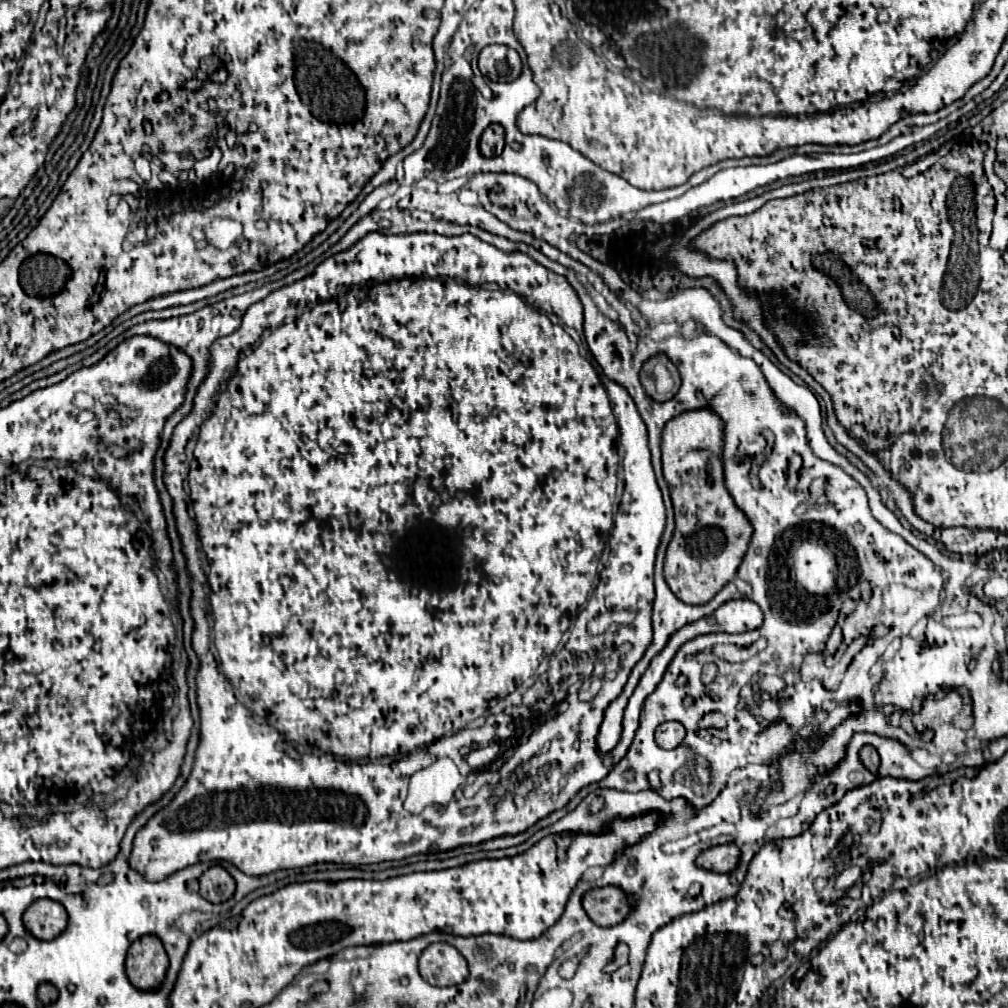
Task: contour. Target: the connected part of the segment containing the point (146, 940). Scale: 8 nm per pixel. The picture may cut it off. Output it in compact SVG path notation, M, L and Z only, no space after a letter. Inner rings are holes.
M141 936L127 952L127 976L141 990L155 990L165 978L169 960L157 936Z

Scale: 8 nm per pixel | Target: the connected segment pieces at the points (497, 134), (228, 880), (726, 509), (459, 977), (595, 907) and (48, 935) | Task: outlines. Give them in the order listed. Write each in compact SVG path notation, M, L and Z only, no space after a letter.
M491 124L483 132L483 136L479 140L479 150L487 158L501 154L501 150L503 150L503 128L499 124Z
M211 866L201 878L199 878L199 886L201 886L201 896L213 904L221 904L225 900L229 900L235 892L235 880L231 878L231 874L223 868L223 866Z
M709 408L683 412L663 428L663 474L675 508L675 532L667 546L663 576L671 592L685 604L707 604L733 580L753 532L723 484L721 450L723 422Z
M437 942L423 950L419 956L419 972L433 986L453 986L469 976L467 960L447 942Z
M603 886L583 894L583 908L587 916L599 926L619 924L629 914L625 894L615 886Z
M35 900L23 914L23 926L39 940L53 940L67 926L67 912L55 900Z

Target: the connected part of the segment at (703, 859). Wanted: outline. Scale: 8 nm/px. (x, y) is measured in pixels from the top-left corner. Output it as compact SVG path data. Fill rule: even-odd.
M731 842L731 844L721 844L721 846L713 846L713 848L705 850L697 858L697 864L701 868L707 868L707 870L713 870L719 874L729 874L737 868L739 858L741 858L741 850L737 844Z

